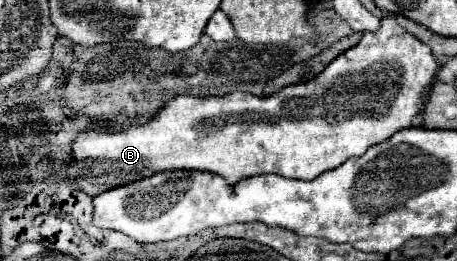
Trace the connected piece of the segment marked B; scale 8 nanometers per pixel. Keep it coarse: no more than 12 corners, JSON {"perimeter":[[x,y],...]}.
{"perimeter":[[395,17],[273,97],[171,99],[83,131],[91,197],[161,171],[315,179],[421,113]]}

